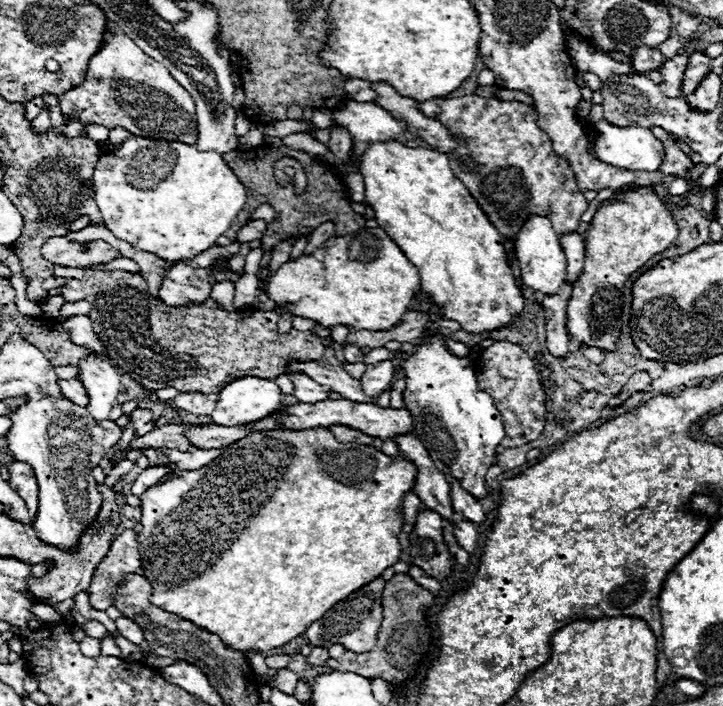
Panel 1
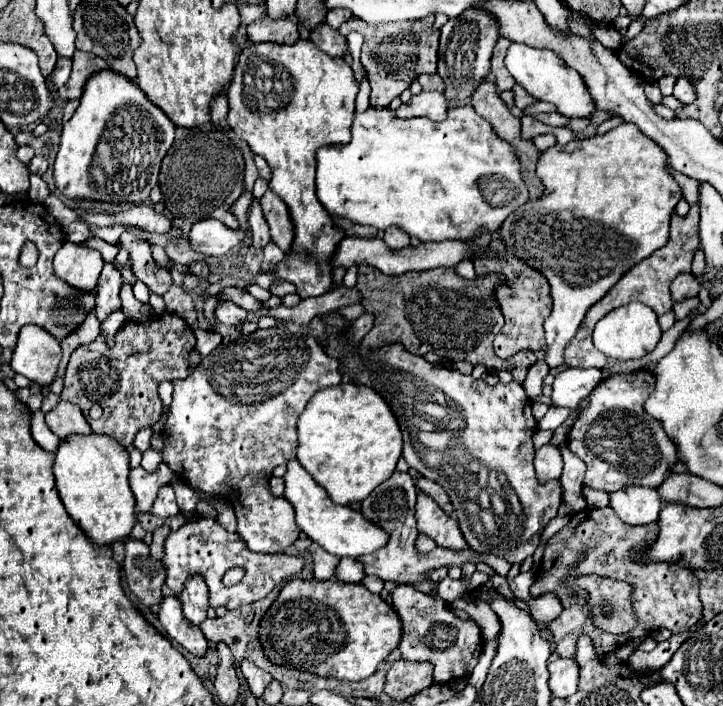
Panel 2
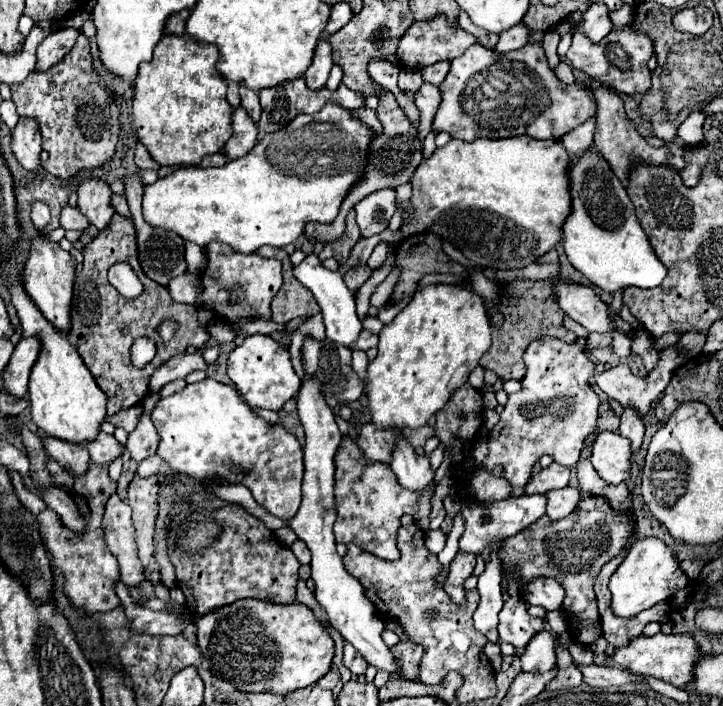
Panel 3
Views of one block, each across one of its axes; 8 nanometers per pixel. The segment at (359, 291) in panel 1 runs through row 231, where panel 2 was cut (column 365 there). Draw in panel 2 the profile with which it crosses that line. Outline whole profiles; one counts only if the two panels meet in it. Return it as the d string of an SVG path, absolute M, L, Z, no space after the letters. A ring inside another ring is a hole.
M400 344L382 348L380 356L370 356L368 360L360 360L352 354L344 358L340 372L350 372L354 382L374 388L390 404L404 434L402 456L410 468L438 482L448 492L460 530L472 550L500 556L510 564L522 564L532 556L538 546L540 532L548 520L556 516L556 484L560 482L552 480L548 484L540 484L536 480L533 464L535 449L532 446L532 434L536 426L530 412L532 402L528 400L522 384L512 380L510 384L498 382L496 386L490 386L484 380L474 380L472 376L464 376L456 370L430 364L422 356L404 352Z

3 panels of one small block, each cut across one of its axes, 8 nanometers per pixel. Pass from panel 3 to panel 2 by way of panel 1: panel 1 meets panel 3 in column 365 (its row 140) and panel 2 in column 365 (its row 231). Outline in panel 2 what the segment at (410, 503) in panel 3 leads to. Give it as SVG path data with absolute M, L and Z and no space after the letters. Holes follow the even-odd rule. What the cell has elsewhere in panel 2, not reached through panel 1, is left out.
M394 470L394 474L388 480L384 480L380 486L376 486L366 500L362 500L360 512L364 514L364 518L370 520L372 524L380 526L390 536L388 544L384 548L358 558L358 562L362 562L362 566L364 566L366 576L374 574L380 580L392 580L398 584L414 584L420 580L428 580L430 572L440 566L464 566L467 562L475 563L475 561L484 561L484 559L496 573L507 576L511 564L494 554L491 563L492 554L478 554L470 548L468 550L452 550L452 548L438 546L426 554L418 552L416 550L418 530L416 530L416 520L414 520L414 504L416 504L416 484L408 472L398 472L398 470Z

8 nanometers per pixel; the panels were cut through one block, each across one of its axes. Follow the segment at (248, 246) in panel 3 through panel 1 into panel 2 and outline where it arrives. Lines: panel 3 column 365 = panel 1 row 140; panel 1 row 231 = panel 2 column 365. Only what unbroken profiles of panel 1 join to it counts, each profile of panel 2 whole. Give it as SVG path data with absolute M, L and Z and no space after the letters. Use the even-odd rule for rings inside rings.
M454 106L448 110L448 118L444 122L432 122L428 118L398 118L394 110L390 108L368 108L366 112L356 112L354 122L352 122L352 140L348 144L334 144L334 146L322 146L316 152L316 195L320 204L328 210L330 216L346 218L354 224L362 226L374 226L378 230L386 230L390 226L398 226L404 230L410 238L416 236L422 242L436 242L436 240L468 240L476 236L480 230L490 230L496 232L504 218L522 206L528 200L528 190L526 184L520 178L520 164L512 152L512 146L504 140L500 140L494 132L492 126L474 112L472 106Z

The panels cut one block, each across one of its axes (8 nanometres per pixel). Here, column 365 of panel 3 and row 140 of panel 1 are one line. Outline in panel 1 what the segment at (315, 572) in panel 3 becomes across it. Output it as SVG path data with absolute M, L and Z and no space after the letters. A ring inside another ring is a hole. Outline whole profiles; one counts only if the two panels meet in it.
M606 120L596 124L596 140L592 144L592 156L616 166L616 168L628 168L628 170L658 170L664 158L664 146L658 138L652 136L648 128L642 126L630 126L620 128Z

